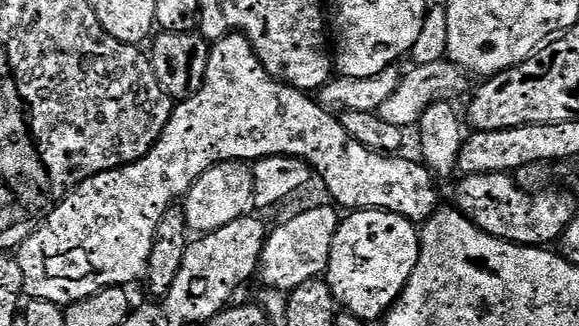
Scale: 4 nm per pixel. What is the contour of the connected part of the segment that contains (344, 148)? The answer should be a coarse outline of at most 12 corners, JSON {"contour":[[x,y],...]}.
{"contour":[[241,34],[144,158],[18,245],[27,297],[142,280],[160,222],[228,160],[295,156],[346,210],[425,222],[434,180],[365,148]]}

